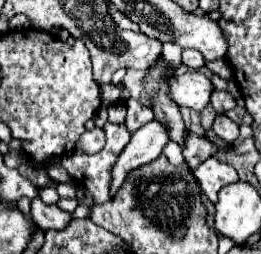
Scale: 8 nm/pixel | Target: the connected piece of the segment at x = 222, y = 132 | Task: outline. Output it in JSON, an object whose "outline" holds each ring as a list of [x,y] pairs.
{"outline":[[[216,116],[216,120],[214,120],[214,126],[212,126],[212,130],[216,132],[216,136],[226,144],[226,146],[232,146],[236,140],[238,140],[238,136],[240,136],[240,130],[238,130],[238,124],[234,124],[228,116]]]}

